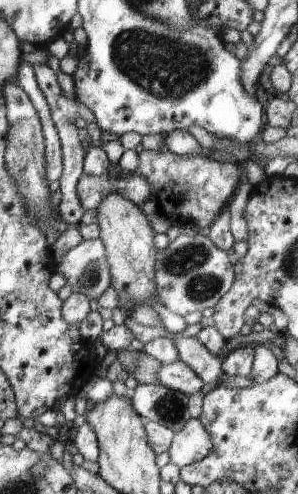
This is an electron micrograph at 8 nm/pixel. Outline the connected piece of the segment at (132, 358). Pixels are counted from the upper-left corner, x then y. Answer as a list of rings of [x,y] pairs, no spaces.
[[[121,350],[117,352],[117,360],[139,384],[158,383],[157,374],[163,364],[144,351]]]

